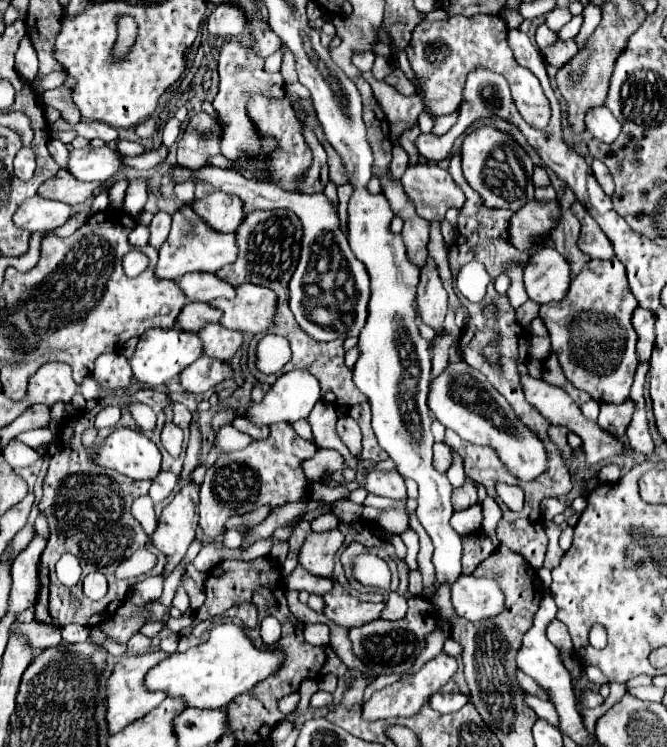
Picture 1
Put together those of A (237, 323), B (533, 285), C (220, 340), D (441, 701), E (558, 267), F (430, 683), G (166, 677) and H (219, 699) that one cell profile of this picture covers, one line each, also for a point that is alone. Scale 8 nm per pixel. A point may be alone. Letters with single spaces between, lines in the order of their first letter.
A
B E
C
D
F
G H

